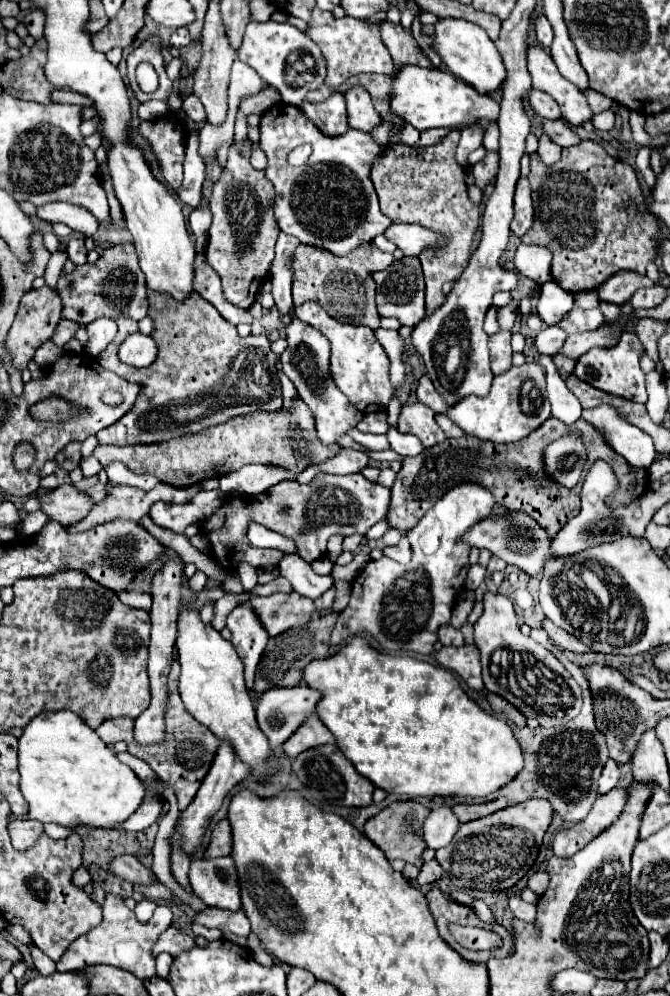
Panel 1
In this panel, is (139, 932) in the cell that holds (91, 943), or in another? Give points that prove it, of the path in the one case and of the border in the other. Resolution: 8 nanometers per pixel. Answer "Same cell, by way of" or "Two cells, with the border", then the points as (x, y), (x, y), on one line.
Same cell, by way of (115, 939)

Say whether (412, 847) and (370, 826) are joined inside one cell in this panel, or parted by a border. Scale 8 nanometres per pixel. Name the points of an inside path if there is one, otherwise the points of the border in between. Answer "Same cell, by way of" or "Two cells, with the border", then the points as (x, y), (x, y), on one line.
Same cell, by way of (385, 840)

